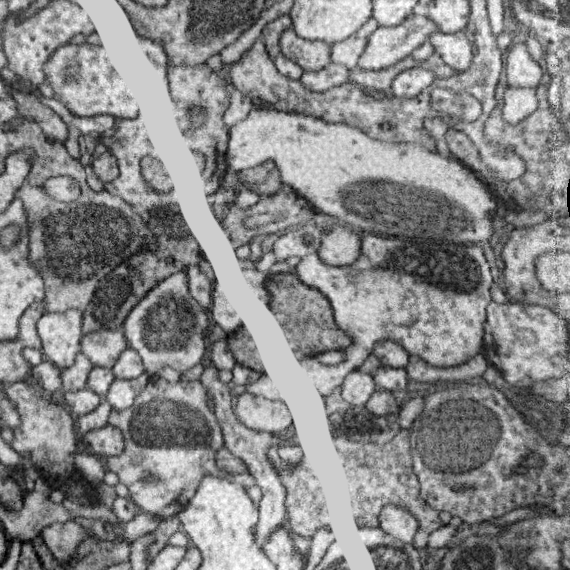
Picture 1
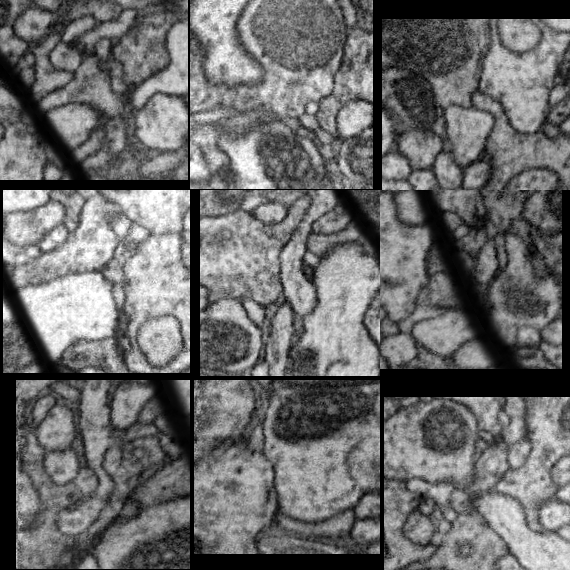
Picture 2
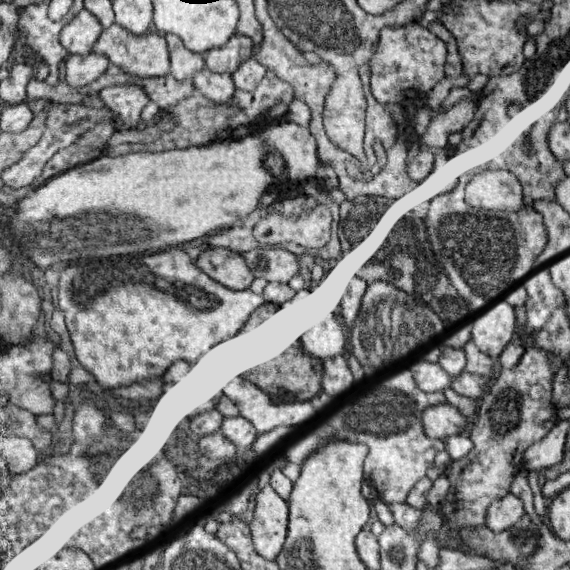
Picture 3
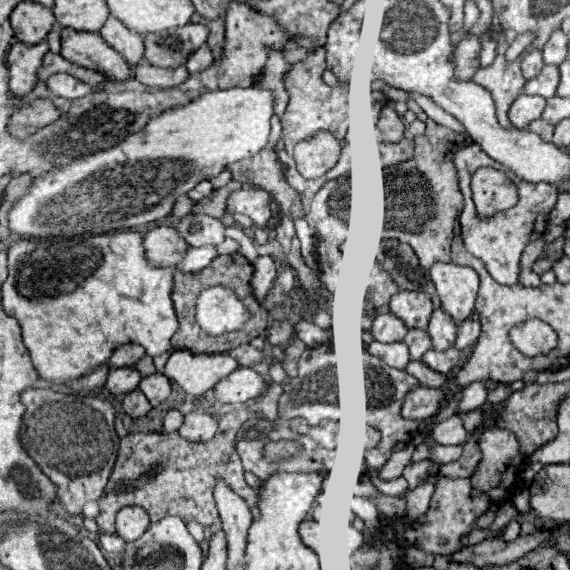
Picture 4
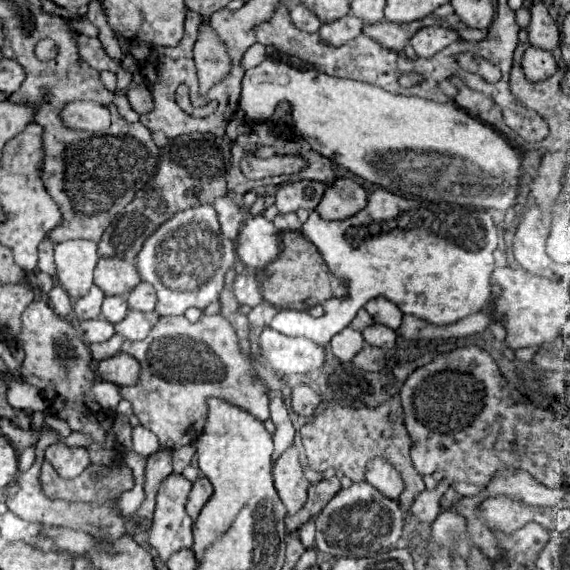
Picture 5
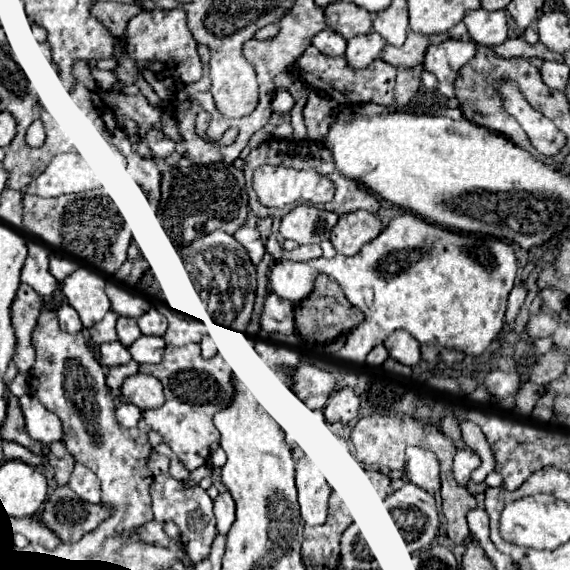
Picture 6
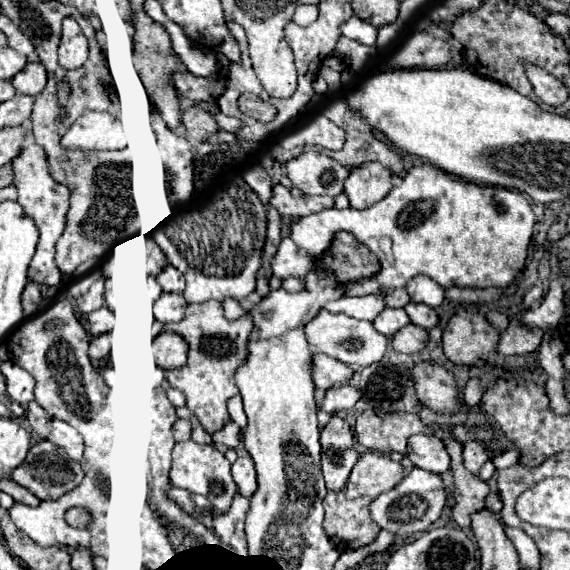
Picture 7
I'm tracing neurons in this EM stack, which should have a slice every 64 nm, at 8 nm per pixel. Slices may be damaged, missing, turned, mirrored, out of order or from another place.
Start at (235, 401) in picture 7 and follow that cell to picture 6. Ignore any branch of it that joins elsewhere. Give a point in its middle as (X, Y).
(217, 456)

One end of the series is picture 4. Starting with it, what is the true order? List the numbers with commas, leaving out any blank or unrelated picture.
4, 2, 1, 5, 3, 6, 7

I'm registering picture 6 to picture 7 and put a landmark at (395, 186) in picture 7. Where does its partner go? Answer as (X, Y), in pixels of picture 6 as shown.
(381, 233)

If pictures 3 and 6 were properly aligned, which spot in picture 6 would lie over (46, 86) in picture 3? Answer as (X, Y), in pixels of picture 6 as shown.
(524, 42)

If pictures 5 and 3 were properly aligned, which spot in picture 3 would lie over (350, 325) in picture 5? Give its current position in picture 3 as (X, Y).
(236, 414)

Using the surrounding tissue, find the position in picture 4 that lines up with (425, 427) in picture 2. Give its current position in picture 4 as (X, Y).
(387, 25)

